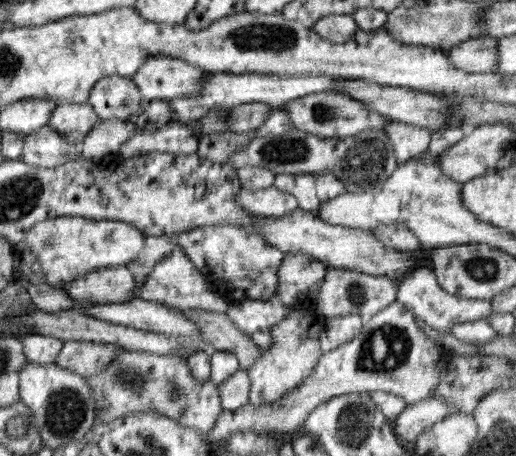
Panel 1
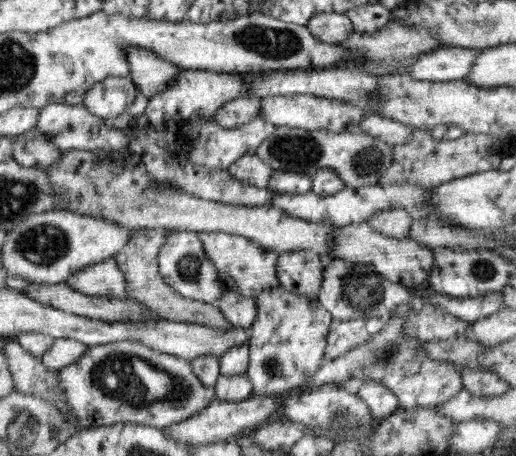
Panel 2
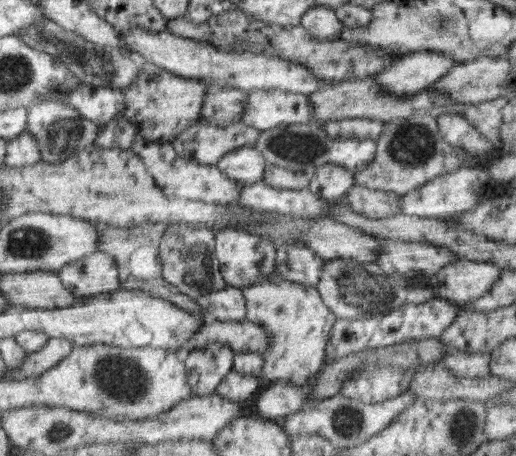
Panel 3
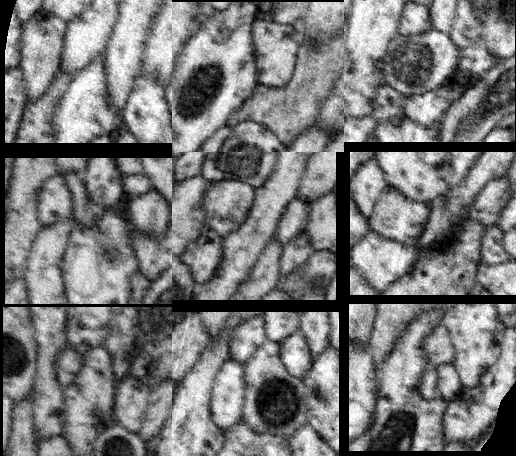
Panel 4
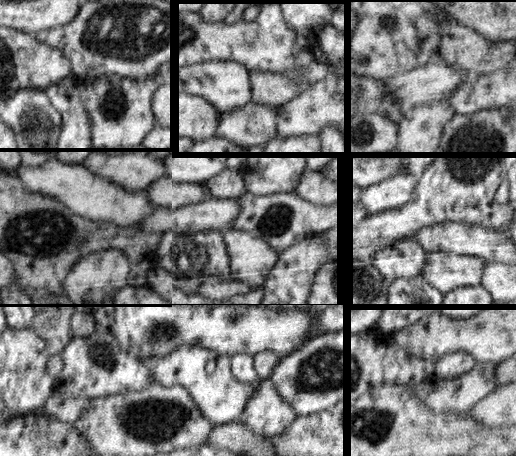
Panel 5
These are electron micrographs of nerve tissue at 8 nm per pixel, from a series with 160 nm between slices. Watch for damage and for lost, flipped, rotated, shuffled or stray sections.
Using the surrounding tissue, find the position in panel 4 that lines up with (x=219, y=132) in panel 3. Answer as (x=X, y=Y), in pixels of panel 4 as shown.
(x=367, y=216)

